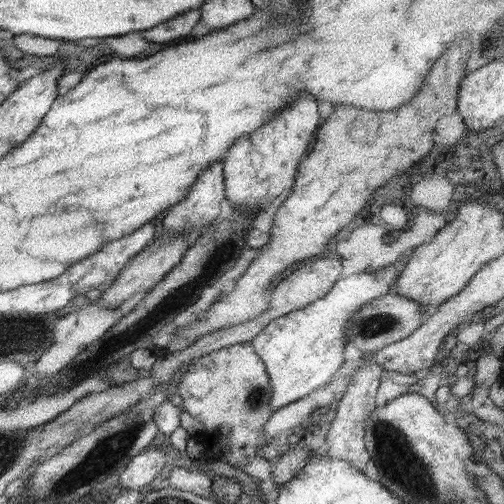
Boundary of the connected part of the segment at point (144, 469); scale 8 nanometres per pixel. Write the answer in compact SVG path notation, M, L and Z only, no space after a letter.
M146 447L126 467L119 478L119 484L124 489L141 491L146 484L152 482L162 472L164 466L170 463L164 451L158 448Z

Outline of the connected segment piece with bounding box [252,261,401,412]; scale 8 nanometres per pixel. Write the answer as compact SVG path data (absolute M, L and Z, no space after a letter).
M398 261L382 269L381 280L372 268L343 274L342 278L328 292L304 308L286 313L270 321L253 340L253 348L268 371L272 396L268 407L275 412L282 406L304 398L312 390L332 381L341 373L344 361L344 344L348 334L350 318L368 302L393 291L400 270L394 271Z

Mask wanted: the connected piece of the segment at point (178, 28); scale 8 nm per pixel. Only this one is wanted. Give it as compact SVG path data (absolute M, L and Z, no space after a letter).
M184 12L156 28L150 28L150 30L144 30L142 34L152 40L152 42L160 42L160 44L168 44L168 42L174 42L174 40L180 40L180 38L188 38L192 28L198 24L200 18L200 12Z

